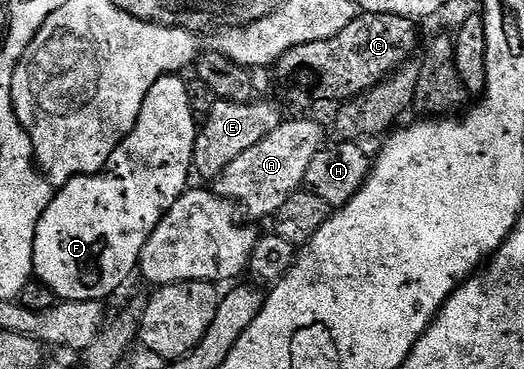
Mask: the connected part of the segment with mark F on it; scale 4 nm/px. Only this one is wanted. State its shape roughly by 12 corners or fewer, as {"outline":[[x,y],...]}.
{"outline":[[183,77],[146,92],[97,174],[53,193],[32,269],[65,302],[108,297],[189,189]]}

